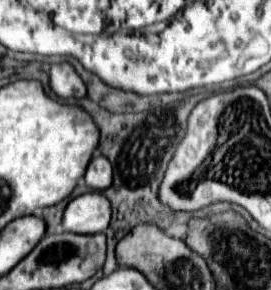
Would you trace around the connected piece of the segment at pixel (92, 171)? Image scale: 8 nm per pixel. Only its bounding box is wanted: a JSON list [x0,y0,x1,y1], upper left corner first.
[83,154,113,190]

